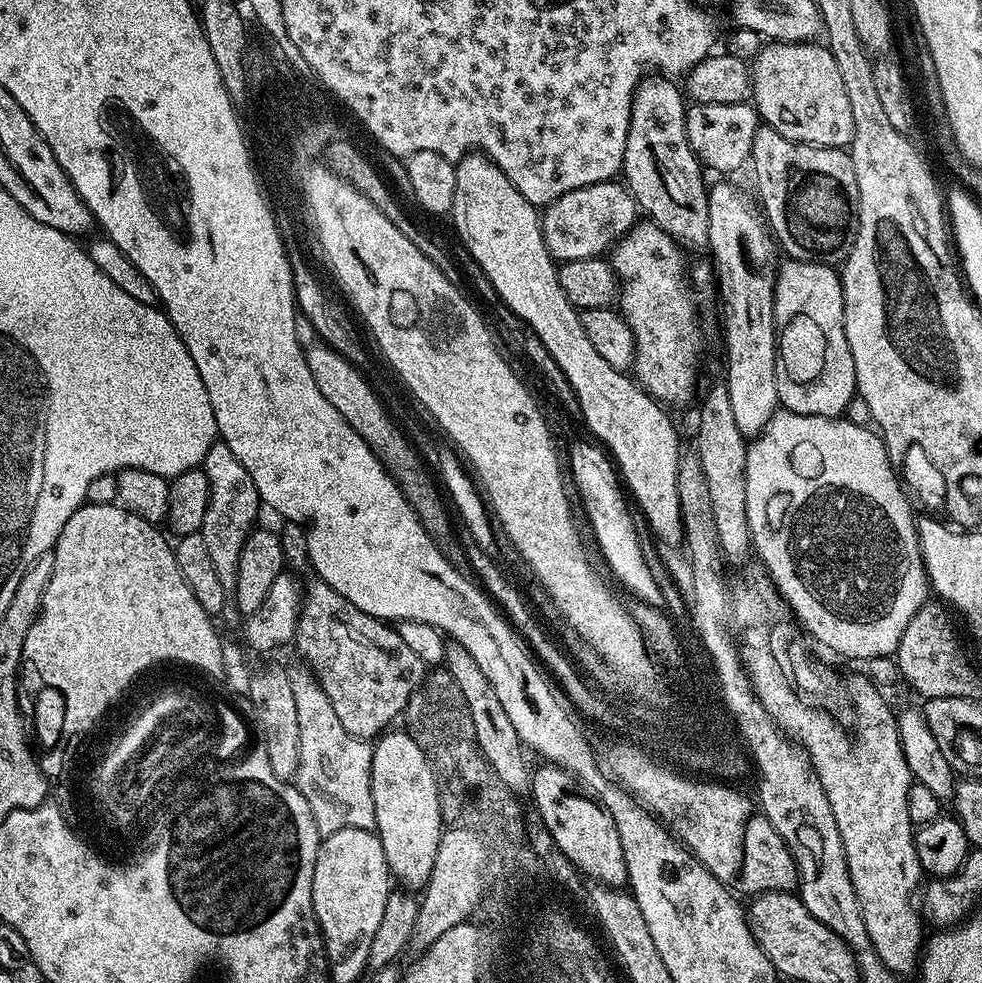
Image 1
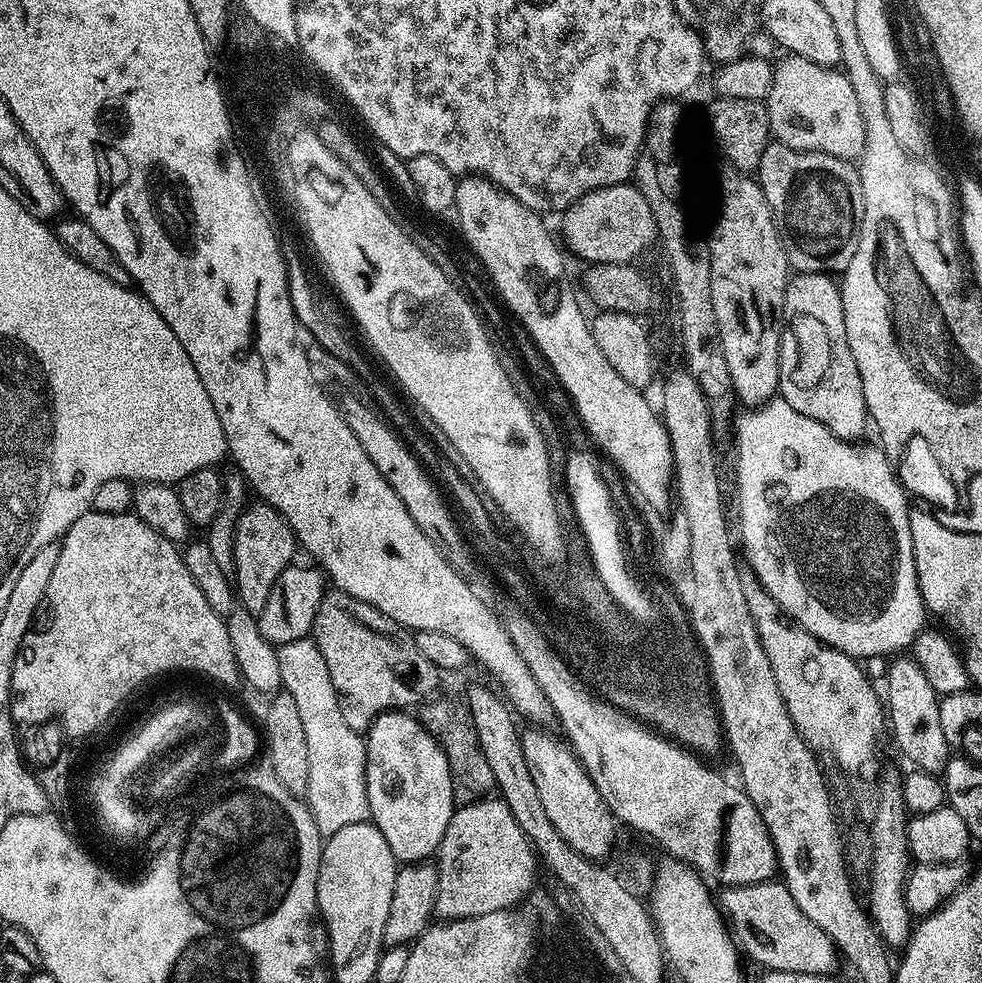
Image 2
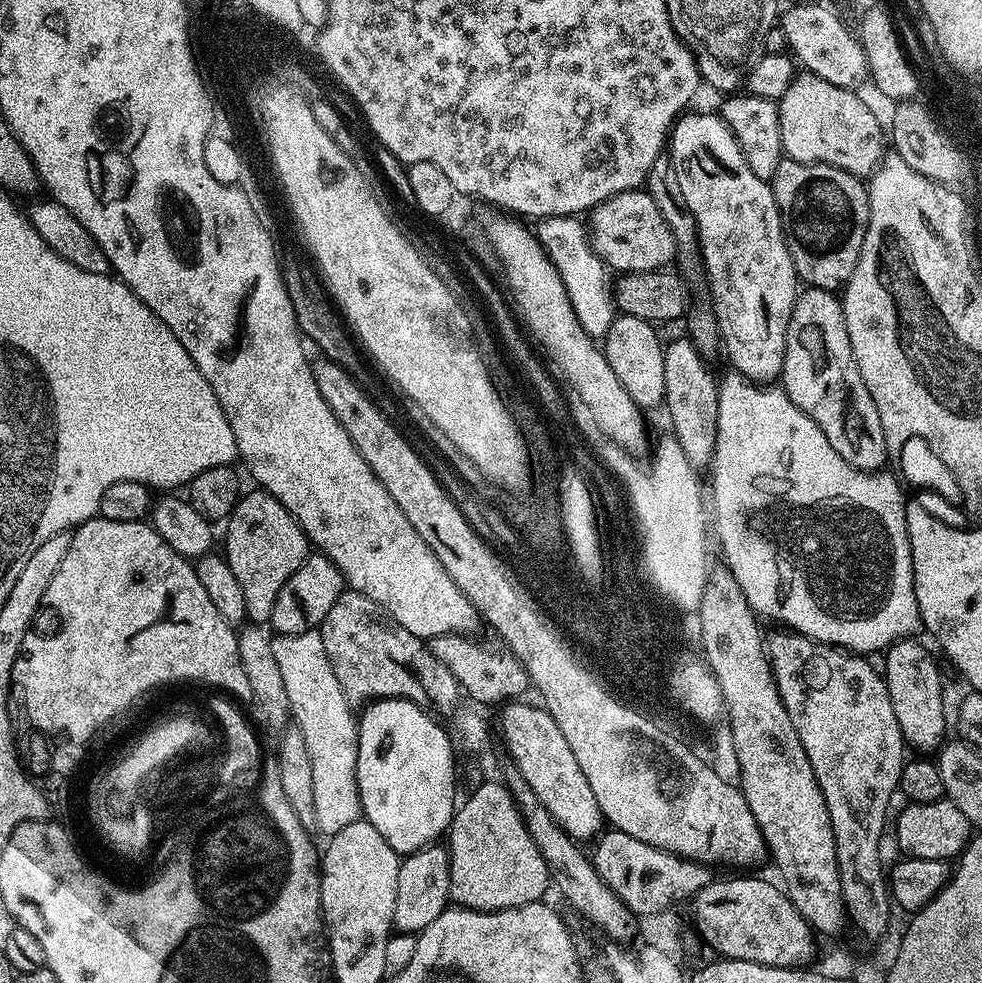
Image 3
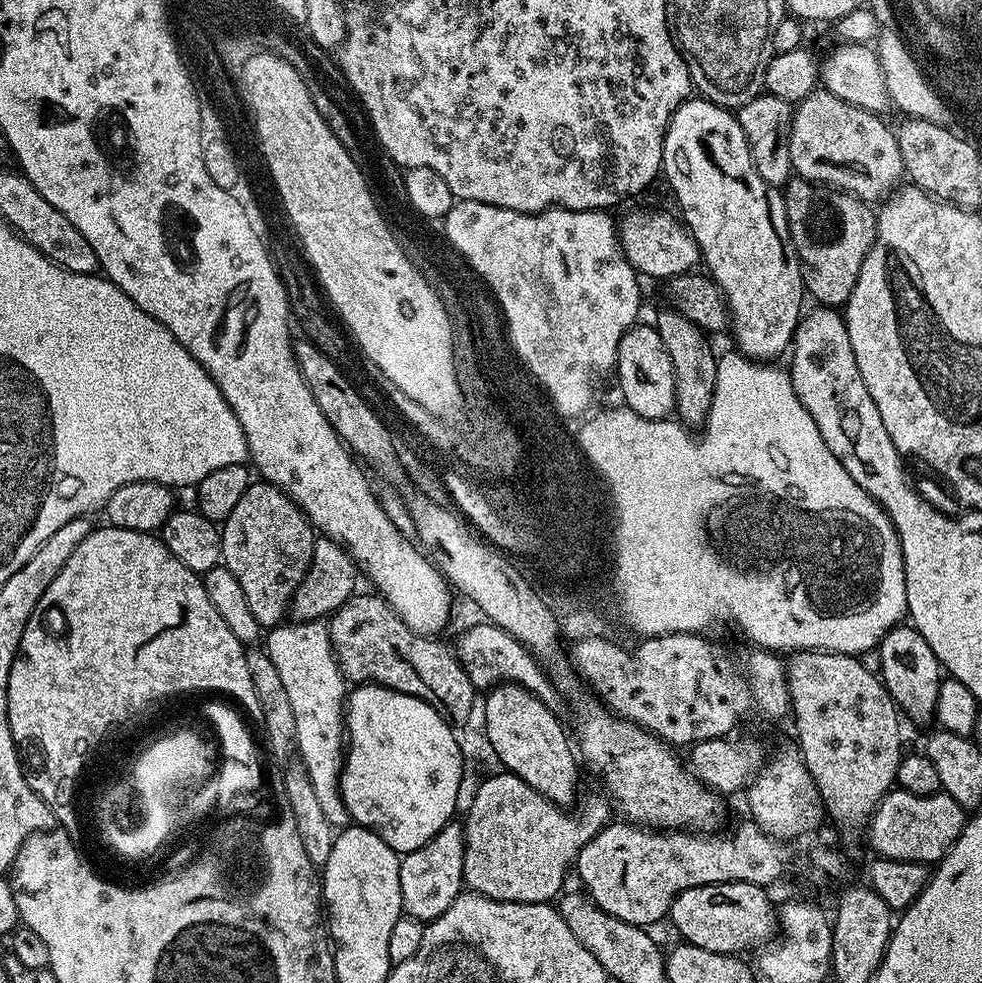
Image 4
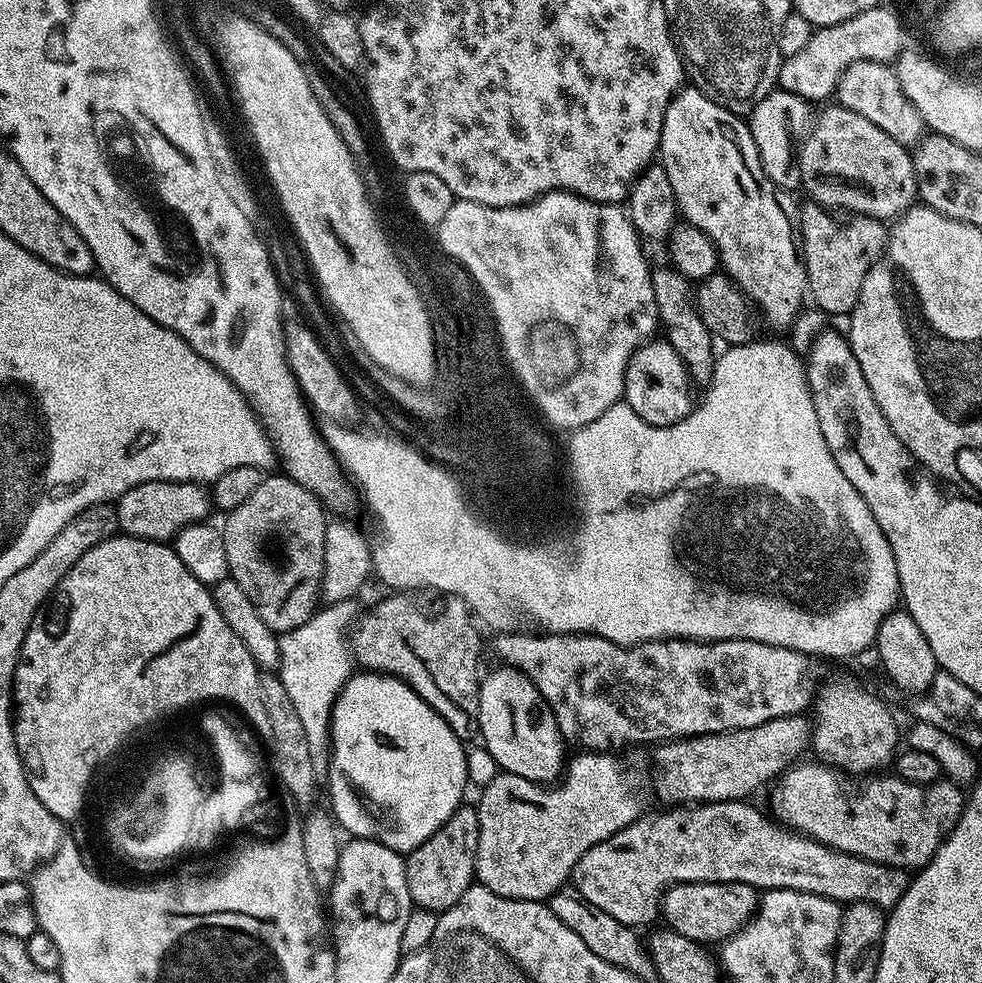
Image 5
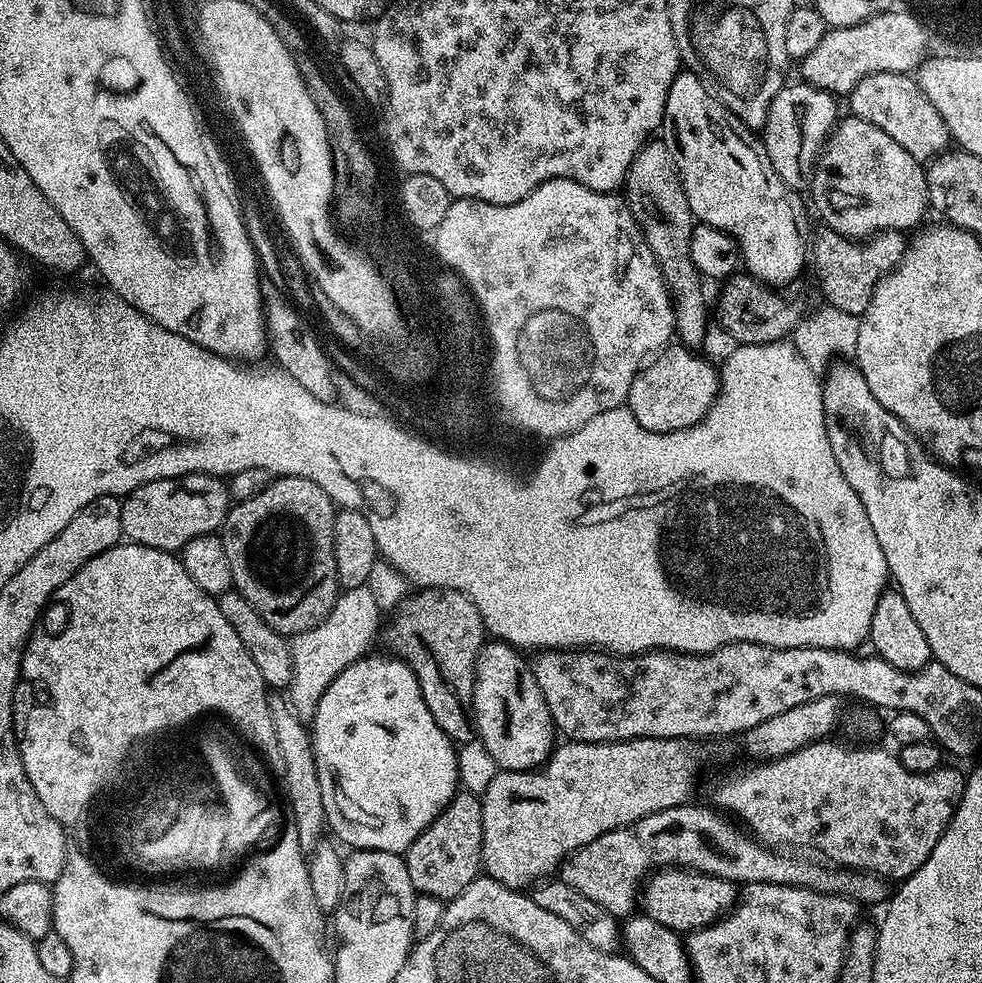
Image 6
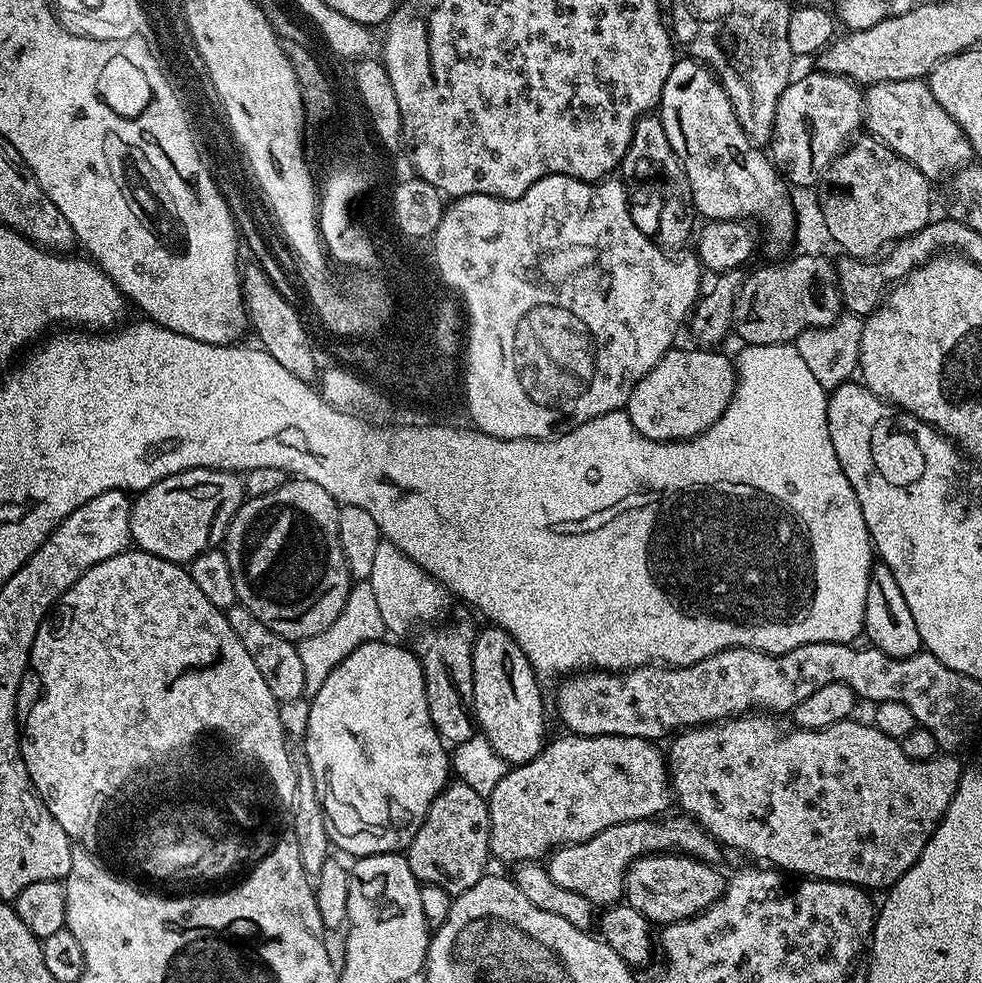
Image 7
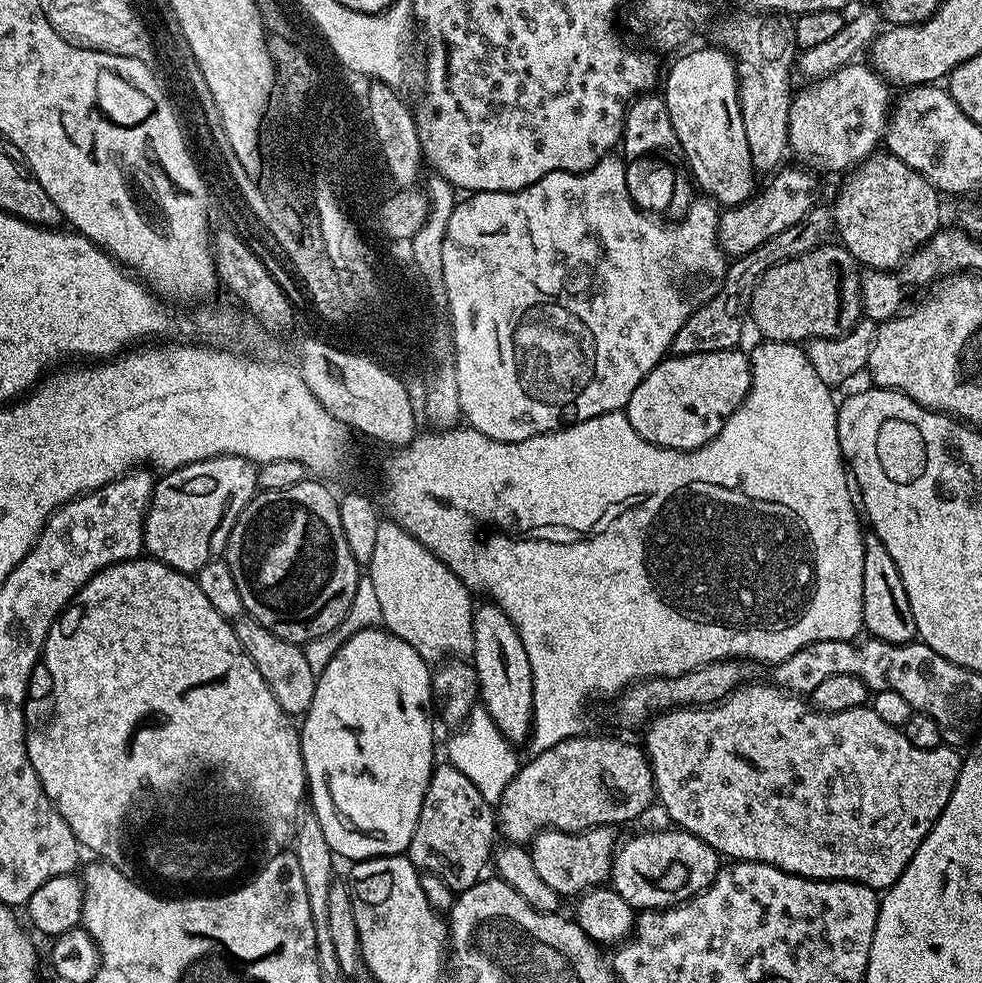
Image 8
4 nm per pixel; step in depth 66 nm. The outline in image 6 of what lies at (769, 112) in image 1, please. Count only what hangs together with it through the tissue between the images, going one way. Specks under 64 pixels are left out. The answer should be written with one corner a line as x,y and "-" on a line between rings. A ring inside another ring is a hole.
851,114
845,115
833,128
819,156
815,157
810,172
810,193
816,203
816,212
833,232
849,236
851,240
863,241
877,232
904,232
915,229
924,211
929,211
925,165
916,160
886,130
878,130
870,122

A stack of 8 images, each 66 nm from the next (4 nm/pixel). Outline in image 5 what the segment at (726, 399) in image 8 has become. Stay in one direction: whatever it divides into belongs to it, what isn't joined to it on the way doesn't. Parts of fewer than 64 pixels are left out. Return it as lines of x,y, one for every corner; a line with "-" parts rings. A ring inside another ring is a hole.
653,338
632,355
626,366
623,399
632,407
634,414
638,414
638,418
642,418
654,426
670,426
682,418
693,415
694,400
692,404
691,387
693,388
693,385
690,383
688,367
682,358
678,358
678,350
674,350
674,346
670,346
668,341
663,338

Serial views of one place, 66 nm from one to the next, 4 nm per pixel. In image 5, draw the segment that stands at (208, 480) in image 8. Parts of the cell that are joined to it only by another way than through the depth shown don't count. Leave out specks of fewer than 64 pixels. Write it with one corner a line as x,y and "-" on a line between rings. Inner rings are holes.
151,480
142,482
120,499
115,501
116,527
123,535
137,536
143,540
158,540
161,542
171,541
182,529
191,524
198,524
209,519
208,511
213,511
213,503
210,499
210,492
205,485
197,484
191,480

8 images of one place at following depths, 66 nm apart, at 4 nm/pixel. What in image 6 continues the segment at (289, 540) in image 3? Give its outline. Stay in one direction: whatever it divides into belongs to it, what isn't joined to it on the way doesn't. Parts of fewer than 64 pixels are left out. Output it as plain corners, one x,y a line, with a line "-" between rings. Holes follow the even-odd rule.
277,476
261,493
249,500
233,503
228,509
228,516
222,525
222,539
226,546
226,559
230,562
230,574
235,591
240,592
242,598
246,598
246,602
250,602
250,606
254,606
256,613
275,632
281,632
286,638
297,636
299,632
305,632
318,626
318,622
322,622
326,618
326,614
330,614
337,596
342,591
340,579
336,577
336,559
334,558
334,518
337,511
337,505
333,504
331,498
326,494
326,490
322,490
322,486
318,486
318,482
301,476

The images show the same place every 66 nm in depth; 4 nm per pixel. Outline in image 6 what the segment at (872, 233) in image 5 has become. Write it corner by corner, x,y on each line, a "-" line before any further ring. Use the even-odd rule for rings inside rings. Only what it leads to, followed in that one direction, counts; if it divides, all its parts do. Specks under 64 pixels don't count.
823,230
824,232
820,232
816,236
816,241
811,241
810,244
810,260
816,263
816,276
820,279
820,288
824,291
824,296
826,299
827,307
829,308
837,308
838,310
846,311
847,314
852,314
854,316
861,316
862,313
866,310
866,306
870,306
870,298
874,294
874,290
878,286
878,282
883,280
885,276
888,275
889,272
894,271
898,265
900,265
900,259
904,257
904,251
908,249
909,241
906,239
904,232
877,232
876,235
867,237
863,242
858,240
851,240
849,236
843,236
842,234
838,234
837,232
833,232
831,230

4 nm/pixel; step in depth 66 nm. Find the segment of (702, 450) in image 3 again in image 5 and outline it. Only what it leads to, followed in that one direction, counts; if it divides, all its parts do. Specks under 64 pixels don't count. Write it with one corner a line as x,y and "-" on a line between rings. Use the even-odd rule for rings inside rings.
675,266
667,267
652,268
654,300
660,314
663,339
667,340
670,346
674,346
674,350
678,350
678,358
682,358
688,367
689,377
697,385
700,383
701,386
707,386
712,383
712,371
718,355
717,349
712,349
712,344
714,345
712,331
706,326
706,322
702,322
700,312
696,309
693,281
687,280

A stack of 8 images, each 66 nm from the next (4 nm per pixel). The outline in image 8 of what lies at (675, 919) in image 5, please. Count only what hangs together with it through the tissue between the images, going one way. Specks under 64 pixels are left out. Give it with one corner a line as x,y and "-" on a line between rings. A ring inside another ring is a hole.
683,830
640,832
621,843
612,858
610,886
632,908
663,910
682,904
712,885
722,867
722,857
706,842

